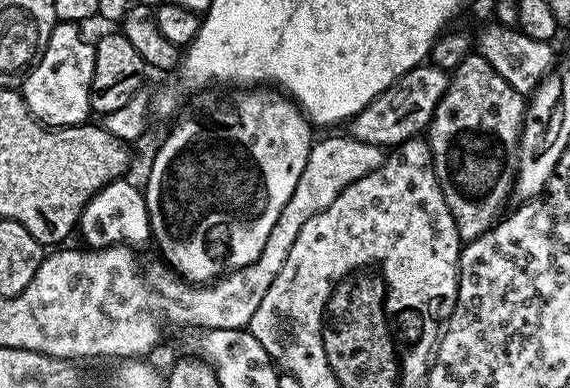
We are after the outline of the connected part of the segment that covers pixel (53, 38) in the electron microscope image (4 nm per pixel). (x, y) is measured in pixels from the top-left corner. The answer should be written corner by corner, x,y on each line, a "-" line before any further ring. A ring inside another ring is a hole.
57,22
56,28
50,33
46,53
22,85
24,104
28,106
32,116
40,120
45,127
78,127
82,123
89,122
92,111
90,93
94,77
96,49
91,42
87,43
84,40
84,35
80,30
77,24

